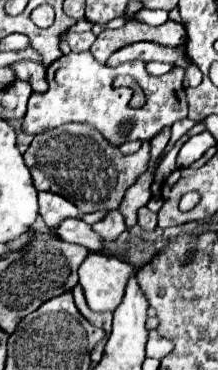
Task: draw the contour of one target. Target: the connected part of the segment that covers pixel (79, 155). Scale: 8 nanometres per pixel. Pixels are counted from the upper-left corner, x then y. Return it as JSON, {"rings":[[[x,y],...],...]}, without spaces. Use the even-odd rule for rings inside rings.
{"rings":[[[67,123],[39,133],[25,151],[25,165],[31,169],[35,189],[63,195],[77,205],[81,215],[119,209],[127,187],[147,169],[149,159],[150,141],[142,141],[141,149],[133,155],[121,155],[97,129],[81,123]]]}

